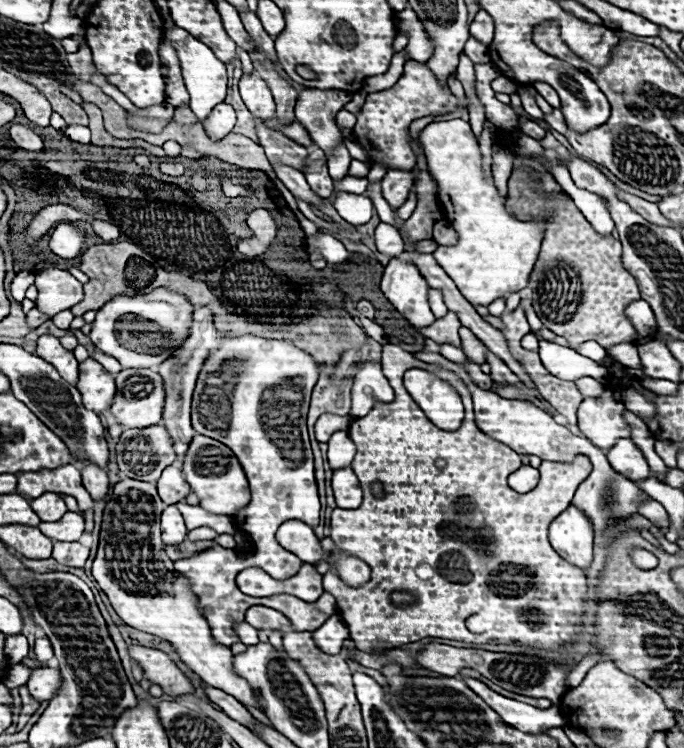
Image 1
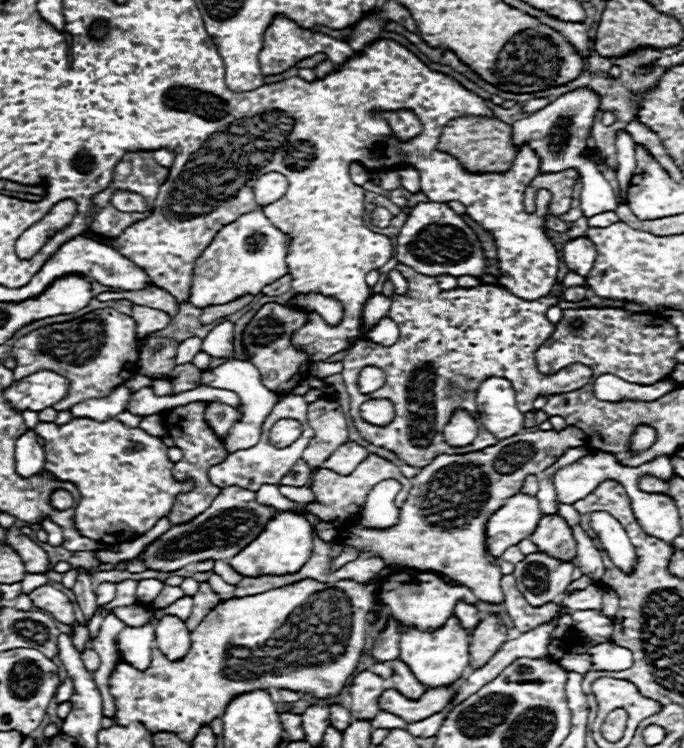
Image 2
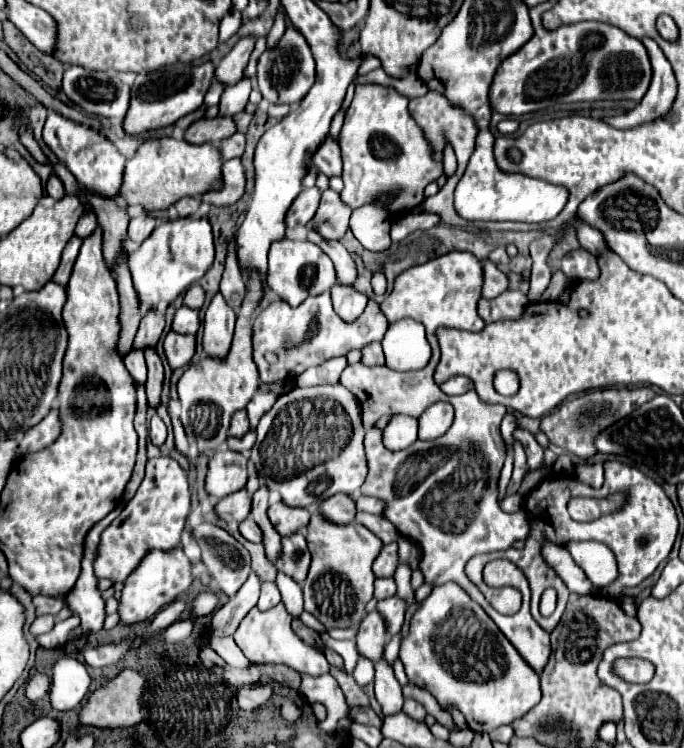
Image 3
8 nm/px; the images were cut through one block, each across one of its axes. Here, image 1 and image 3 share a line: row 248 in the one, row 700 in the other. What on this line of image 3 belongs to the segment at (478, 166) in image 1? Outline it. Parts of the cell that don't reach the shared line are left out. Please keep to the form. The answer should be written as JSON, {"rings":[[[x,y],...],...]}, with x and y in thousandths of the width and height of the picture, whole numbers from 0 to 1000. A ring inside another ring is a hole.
{"rings":[[[664,778],[637,783],[632,794],[617,805],[614,816],[602,824],[599,845],[585,864],[585,882],[591,885],[594,904],[602,914],[623,920],[640,936],[646,949],[667,944],[693,979],[719,979],[728,971],[749,968],[754,960],[763,960],[778,944],[789,939],[787,901],[766,885],[757,869],[740,856],[740,850],[702,813],[702,807],[696,807]]]}

